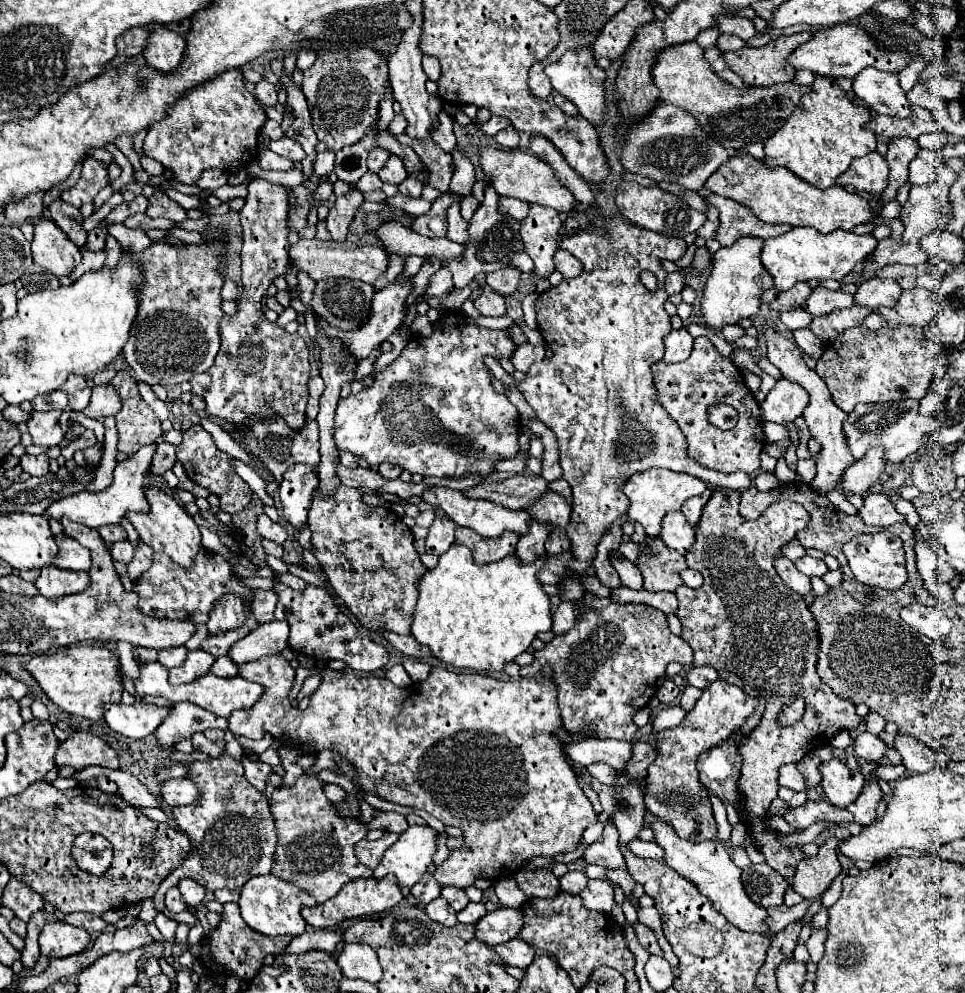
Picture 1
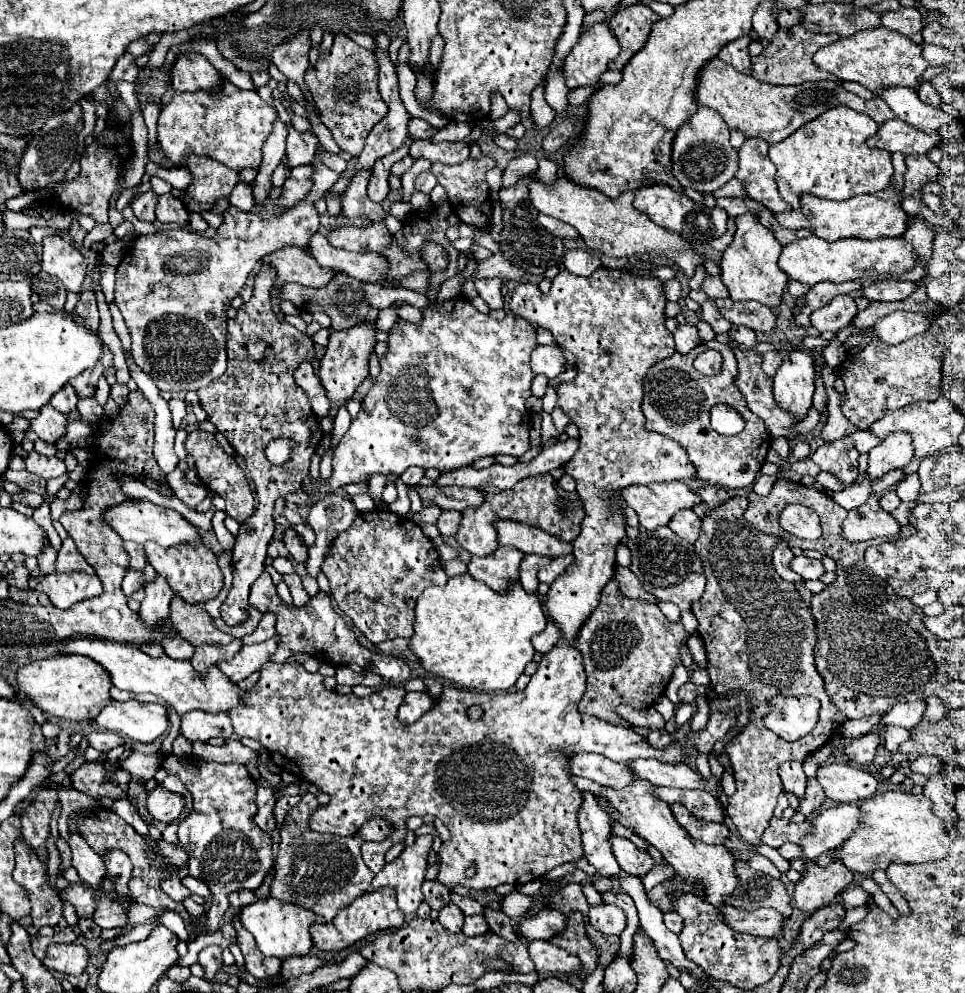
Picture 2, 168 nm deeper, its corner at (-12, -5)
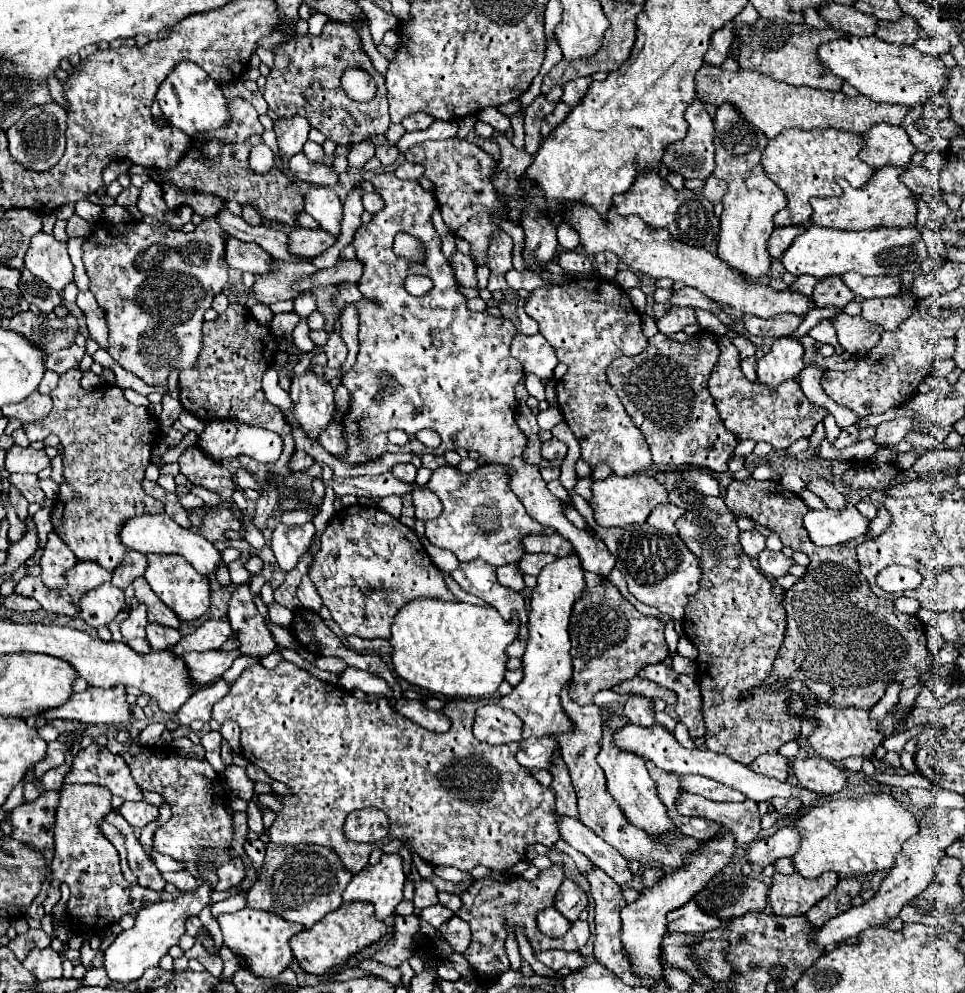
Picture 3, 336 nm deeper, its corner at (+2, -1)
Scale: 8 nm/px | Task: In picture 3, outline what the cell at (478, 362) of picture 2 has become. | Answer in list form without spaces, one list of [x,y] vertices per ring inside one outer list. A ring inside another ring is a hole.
[[[394,172],[374,174],[370,182],[374,184],[376,194],[384,200],[384,208],[372,216],[372,222],[368,226],[360,226],[354,234],[356,258],[364,266],[364,274],[358,282],[358,288],[364,298],[354,302],[358,316],[360,316],[358,360],[348,370],[348,374],[342,378],[342,384],[352,396],[352,406],[348,414],[344,416],[344,434],[348,440],[348,454],[342,460],[348,460],[350,464],[366,464],[370,460],[380,458],[386,452],[418,452],[418,454],[442,456],[444,452],[456,450],[458,446],[466,450],[474,450],[478,452],[480,466],[498,464],[510,470],[510,490],[518,494],[526,512],[540,524],[552,526],[554,530],[558,530],[558,534],[570,540],[584,570],[600,574],[600,576],[608,576],[610,570],[614,568],[614,556],[610,554],[610,550],[606,550],[606,544],[592,532],[580,530],[566,520],[562,512],[564,502],[560,502],[554,494],[550,494],[550,490],[546,488],[546,482],[540,476],[540,467],[528,464],[522,456],[524,448],[528,446],[528,438],[516,424],[514,386],[518,384],[518,380],[522,380],[524,372],[522,372],[522,364],[510,356],[510,342],[516,336],[516,328],[512,326],[510,320],[472,312],[466,306],[466,298],[458,292],[454,270],[440,250],[440,236],[434,230],[434,224],[430,218],[438,206],[436,196],[432,192],[424,192],[420,184],[414,180],[396,178]],[[396,234],[410,234],[422,242],[422,248],[424,248],[422,262],[414,262],[412,258],[394,254],[392,246],[394,246]],[[410,274],[428,276],[434,282],[432,292],[428,292],[422,298],[408,294],[404,288],[404,280]],[[374,300],[378,300],[380,306],[376,306]],[[392,428],[402,428],[410,436],[410,442],[406,446],[392,444],[388,440],[388,432]],[[422,428],[436,430],[442,438],[442,444],[434,450],[420,444],[416,440],[416,432]]]

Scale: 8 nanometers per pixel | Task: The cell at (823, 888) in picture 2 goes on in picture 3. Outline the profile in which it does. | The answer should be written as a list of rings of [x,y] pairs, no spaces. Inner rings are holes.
[[[824,872],[814,880],[806,880],[800,874],[774,874],[768,902],[774,914],[780,916],[802,916],[816,902],[828,896],[838,884],[838,874]]]

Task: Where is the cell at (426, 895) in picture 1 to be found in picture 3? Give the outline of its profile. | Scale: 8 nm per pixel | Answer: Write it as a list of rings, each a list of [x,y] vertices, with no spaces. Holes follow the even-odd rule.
[[[426,880],[416,882],[414,892],[416,892],[416,896],[414,896],[414,908],[416,908],[416,910],[422,910],[422,908],[428,908],[428,906],[438,904],[438,902],[434,902],[434,898],[436,898],[436,888],[434,888],[430,882],[426,882]]]

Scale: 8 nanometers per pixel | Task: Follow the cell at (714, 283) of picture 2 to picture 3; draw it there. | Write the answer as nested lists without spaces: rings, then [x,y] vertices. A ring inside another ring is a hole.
[[[570,206],[570,210],[566,210],[566,222],[570,226],[574,226],[574,230],[578,230],[578,234],[582,238],[582,246],[590,256],[594,256],[596,252],[610,250],[616,256],[620,256],[620,260],[632,272],[642,272],[652,278],[672,278],[674,282],[680,280],[686,286],[700,290],[710,300],[720,302],[722,306],[736,308],[744,314],[756,314],[760,318],[772,318],[772,316],[784,314],[784,312],[790,312],[796,316],[806,316],[812,308],[816,308],[816,304],[810,300],[810,296],[790,290],[790,288],[778,292],[778,290],[770,288],[768,284],[750,282],[744,274],[730,268],[726,262],[722,262],[718,256],[714,256],[706,248],[686,246],[684,242],[674,240],[668,234],[668,230],[650,230],[650,226],[646,226],[638,216],[622,218],[620,214],[616,214],[616,210],[612,206],[608,218],[610,218],[610,224],[604,222],[602,218],[598,218],[598,214],[594,214],[594,210],[590,210],[590,206]]]

